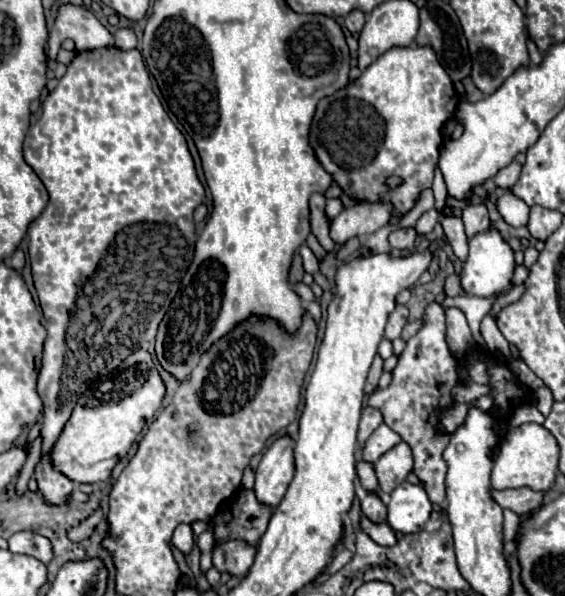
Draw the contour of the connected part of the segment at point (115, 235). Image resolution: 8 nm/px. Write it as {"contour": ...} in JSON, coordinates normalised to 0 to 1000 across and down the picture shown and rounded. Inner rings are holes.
{"contour":[[[189,77],[140,87],[101,148],[76,168],[76,188],[44,228],[41,262],[87,322],[87,342],[48,386],[51,440],[83,537],[76,617],[65,634],[65,658],[76,671],[76,748],[62,782],[62,805],[80,842],[112,846],[129,822],[129,805],[94,785],[90,752],[140,664],[175,634],[175,624],[200,624],[250,574],[271,574],[278,547],[342,440],[349,403],[342,352],[359,342],[363,315],[349,299],[327,228],[303,205],[267,148],[246,84]],[[76,446],[87,446],[83,460]]]}

